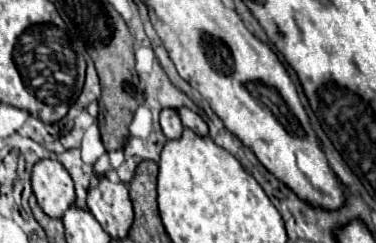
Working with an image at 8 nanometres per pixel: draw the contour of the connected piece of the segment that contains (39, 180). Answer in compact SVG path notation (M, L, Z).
M43 159L35 163L31 183L37 203L53 219L61 219L63 213L75 203L73 179L59 161Z

